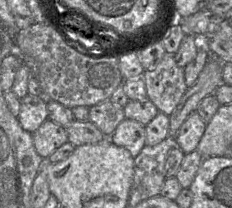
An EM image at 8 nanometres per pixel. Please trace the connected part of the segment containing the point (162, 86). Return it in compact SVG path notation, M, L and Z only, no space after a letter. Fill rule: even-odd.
M166 53L161 62L143 74L147 97L159 112L169 116L187 91L184 68L177 65L174 55Z

